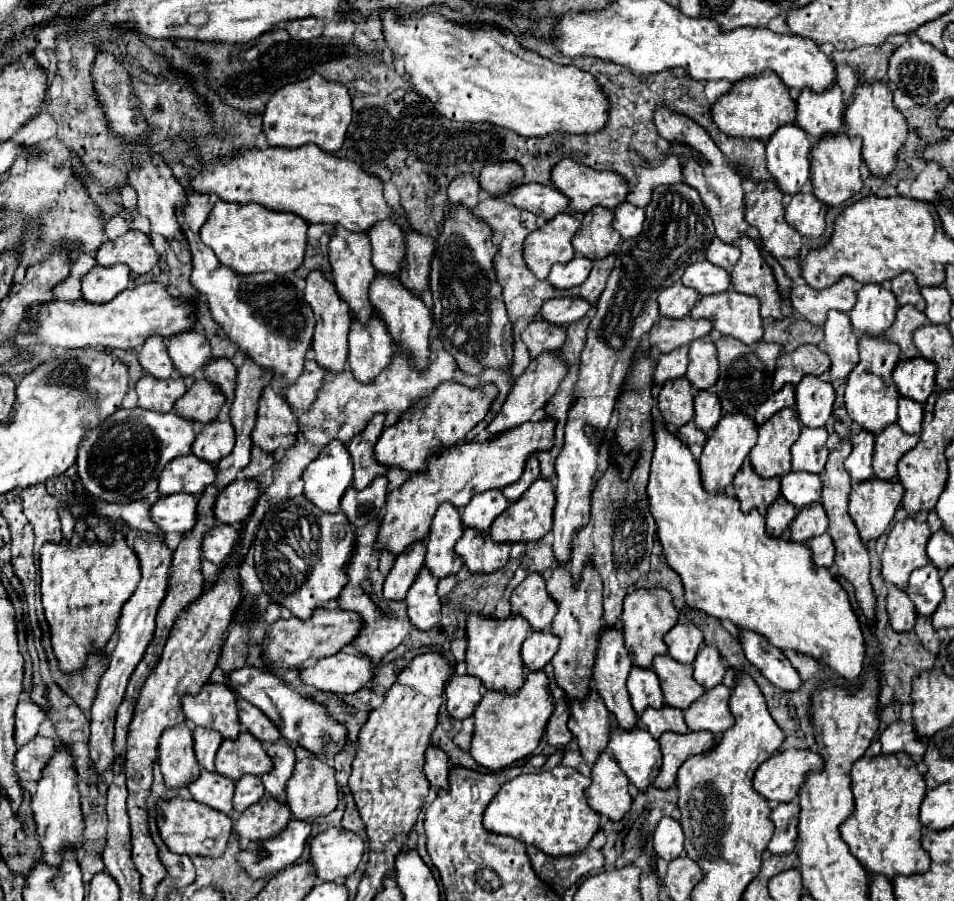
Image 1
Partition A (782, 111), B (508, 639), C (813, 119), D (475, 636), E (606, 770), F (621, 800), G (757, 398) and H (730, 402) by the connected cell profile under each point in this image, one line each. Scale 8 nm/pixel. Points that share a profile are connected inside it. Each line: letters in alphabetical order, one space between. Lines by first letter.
A
B D
C
E F
G H

